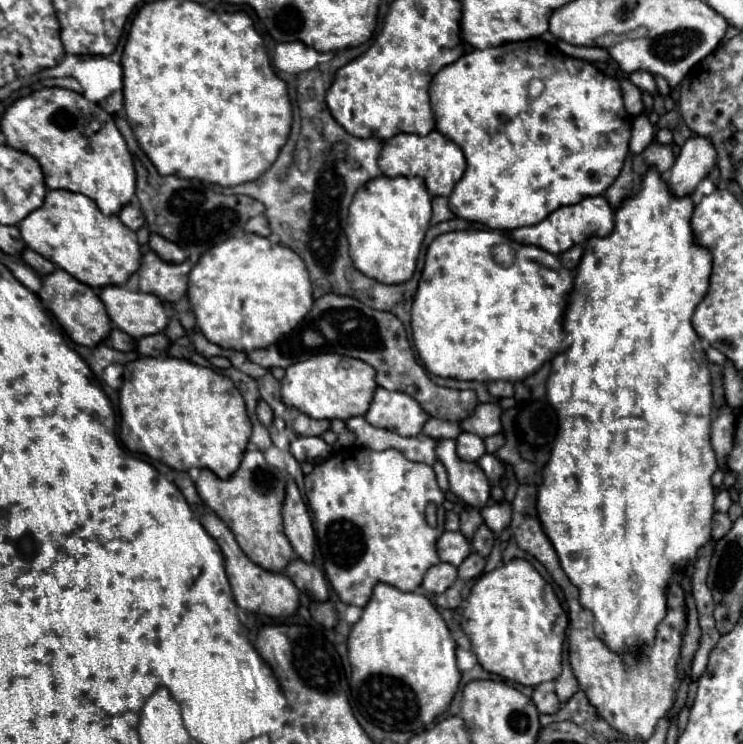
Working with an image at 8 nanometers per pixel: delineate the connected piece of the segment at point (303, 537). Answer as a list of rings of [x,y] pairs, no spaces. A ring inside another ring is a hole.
[[[287,482],[287,486],[285,486],[283,522],[285,522],[285,536],[289,538],[295,554],[301,560],[311,562],[313,560],[315,532],[313,532],[309,510],[307,510],[295,482]]]

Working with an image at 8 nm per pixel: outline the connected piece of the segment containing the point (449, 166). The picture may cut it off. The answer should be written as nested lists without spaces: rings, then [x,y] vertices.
[[[433,130],[427,136],[417,134],[397,134],[389,140],[385,140],[381,156],[379,156],[379,168],[385,176],[421,176],[425,180],[427,192],[431,196],[449,196],[453,186],[461,180],[465,172],[465,156],[457,144],[447,140],[441,132]]]

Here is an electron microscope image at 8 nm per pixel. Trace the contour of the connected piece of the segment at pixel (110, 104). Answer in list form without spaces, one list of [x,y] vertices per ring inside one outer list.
[[[122,91],[112,94],[107,100],[101,102],[100,106],[109,114],[119,114],[121,116],[123,111]]]

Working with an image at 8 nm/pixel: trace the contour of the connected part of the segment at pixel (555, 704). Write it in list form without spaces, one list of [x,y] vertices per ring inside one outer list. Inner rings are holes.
[[[533,688],[533,696],[531,698],[533,698],[533,702],[535,702],[535,706],[537,706],[537,710],[541,714],[553,714],[561,706],[557,696],[555,696],[555,692],[539,692],[537,688]]]

